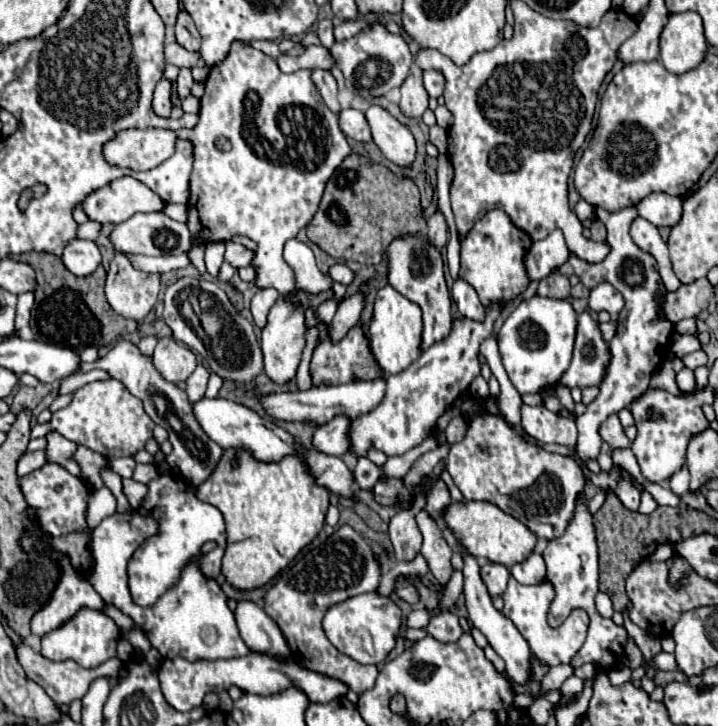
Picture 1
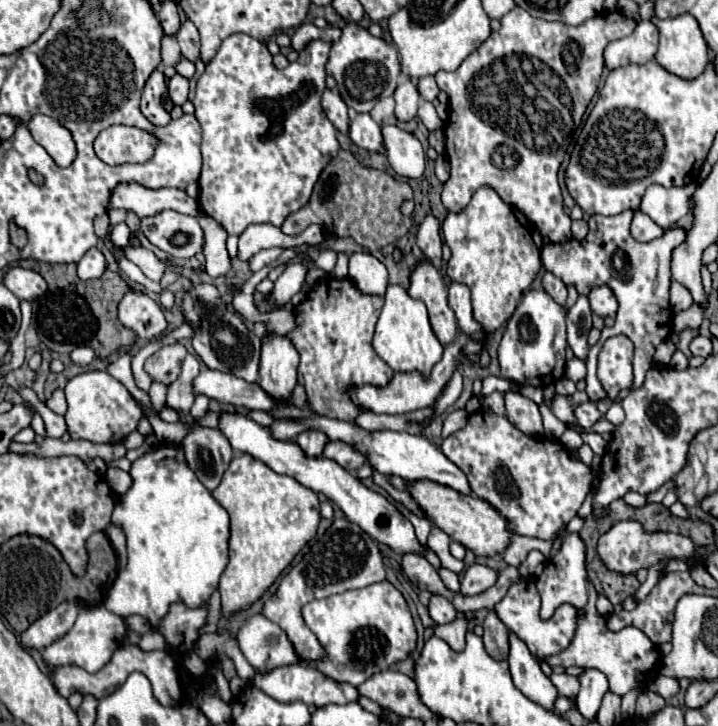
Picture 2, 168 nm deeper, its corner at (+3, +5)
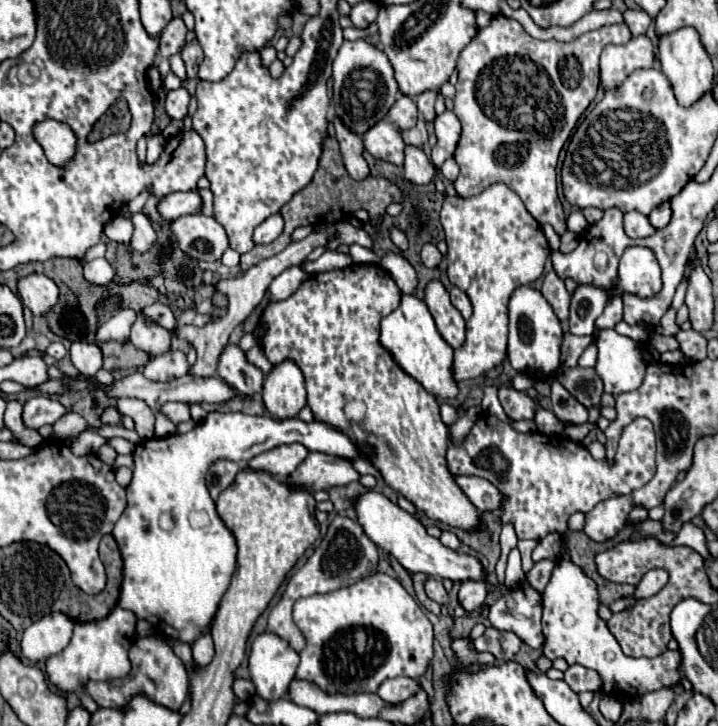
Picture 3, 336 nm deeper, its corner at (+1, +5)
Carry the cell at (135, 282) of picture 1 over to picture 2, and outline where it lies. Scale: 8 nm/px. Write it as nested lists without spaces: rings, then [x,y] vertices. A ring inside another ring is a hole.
[[[130,290],[122,298],[118,316],[120,316],[120,322],[126,328],[134,330],[136,336],[142,340],[162,336],[166,332],[166,326],[168,326],[160,304],[154,302],[152,298],[148,298],[140,290]]]

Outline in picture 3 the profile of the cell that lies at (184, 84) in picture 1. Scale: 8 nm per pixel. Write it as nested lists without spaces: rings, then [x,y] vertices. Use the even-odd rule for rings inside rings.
[[[184,86],[178,88],[178,90],[168,90],[168,94],[166,94],[168,116],[174,118],[174,120],[182,120],[188,112],[188,102],[190,102],[190,94]]]

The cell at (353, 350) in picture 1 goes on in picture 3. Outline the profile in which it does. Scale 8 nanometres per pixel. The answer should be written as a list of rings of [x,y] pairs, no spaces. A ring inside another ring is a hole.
[[[352,264],[342,270],[314,274],[290,298],[266,306],[262,314],[262,322],[268,328],[262,338],[264,354],[272,364],[292,358],[300,366],[306,378],[308,406],[314,412],[314,420],[328,420],[328,424],[336,424],[336,428],[348,432],[352,440],[368,442],[374,448],[370,462],[382,472],[384,482],[390,488],[400,492],[420,512],[440,524],[460,528],[464,532],[484,530],[480,512],[458,488],[446,466],[448,428],[440,420],[436,398],[430,392],[424,392],[424,388],[416,384],[416,380],[412,380],[378,344],[378,324],[388,312],[392,312],[392,308],[396,308],[396,304],[400,304],[400,288],[392,276],[376,264]],[[348,404],[364,404],[364,416],[356,414],[358,418],[352,418]]]

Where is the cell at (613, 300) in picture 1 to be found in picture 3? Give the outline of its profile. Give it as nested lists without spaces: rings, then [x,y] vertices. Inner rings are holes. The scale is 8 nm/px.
[[[610,296],[604,312],[596,318],[596,328],[612,328],[616,322],[622,320],[622,300],[618,296]]]

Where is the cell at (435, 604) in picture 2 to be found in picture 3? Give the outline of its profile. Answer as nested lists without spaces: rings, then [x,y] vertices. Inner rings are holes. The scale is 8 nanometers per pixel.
[[[430,578],[430,580],[426,582],[426,594],[428,594],[428,598],[432,598],[434,602],[438,602],[440,606],[448,606],[448,602],[450,602],[450,596],[448,596],[446,588],[442,586],[442,582],[438,582],[438,580],[434,580],[434,578]]]

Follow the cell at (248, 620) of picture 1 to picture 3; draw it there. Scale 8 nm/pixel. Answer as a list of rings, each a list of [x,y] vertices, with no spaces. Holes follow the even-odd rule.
[[[262,632],[250,648],[248,666],[256,686],[256,694],[264,700],[278,700],[286,694],[290,680],[296,674],[300,656],[280,636]]]

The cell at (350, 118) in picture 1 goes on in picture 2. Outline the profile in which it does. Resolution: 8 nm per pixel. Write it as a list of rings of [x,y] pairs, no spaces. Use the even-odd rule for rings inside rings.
[[[358,114],[350,124],[350,138],[356,146],[368,152],[386,152],[382,144],[382,130],[370,114]]]

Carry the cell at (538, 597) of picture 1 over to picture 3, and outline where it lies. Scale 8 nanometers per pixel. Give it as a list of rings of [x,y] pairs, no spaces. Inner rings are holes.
[[[530,586],[506,590],[490,606],[490,624],[498,630],[514,632],[530,648],[542,648],[546,638],[540,628],[542,594]]]

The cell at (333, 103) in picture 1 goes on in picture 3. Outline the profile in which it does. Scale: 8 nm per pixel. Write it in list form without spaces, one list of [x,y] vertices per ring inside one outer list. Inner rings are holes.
[[[334,116],[334,128],[336,128],[336,138],[340,142],[340,150],[344,156],[344,164],[348,168],[348,174],[356,180],[362,180],[364,176],[368,176],[368,166],[362,158],[362,138],[352,132],[338,116]]]

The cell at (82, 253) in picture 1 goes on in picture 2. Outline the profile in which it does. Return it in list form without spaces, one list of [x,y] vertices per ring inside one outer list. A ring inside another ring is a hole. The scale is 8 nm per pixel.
[[[92,248],[80,262],[78,262],[78,276],[82,280],[92,280],[102,276],[102,272],[106,270],[106,260],[104,254],[98,248]]]

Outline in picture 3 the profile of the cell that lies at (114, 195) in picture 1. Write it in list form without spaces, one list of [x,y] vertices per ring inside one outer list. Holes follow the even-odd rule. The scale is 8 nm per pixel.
[[[196,190],[190,192],[172,192],[158,202],[158,212],[164,220],[174,220],[184,214],[200,214],[202,198]]]

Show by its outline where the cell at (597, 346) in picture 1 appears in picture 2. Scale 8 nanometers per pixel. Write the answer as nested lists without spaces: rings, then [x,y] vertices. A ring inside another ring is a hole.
[[[578,296],[576,304],[566,314],[566,326],[568,326],[568,344],[574,350],[574,356],[586,360],[588,354],[588,332],[592,328],[592,310],[588,296]]]

